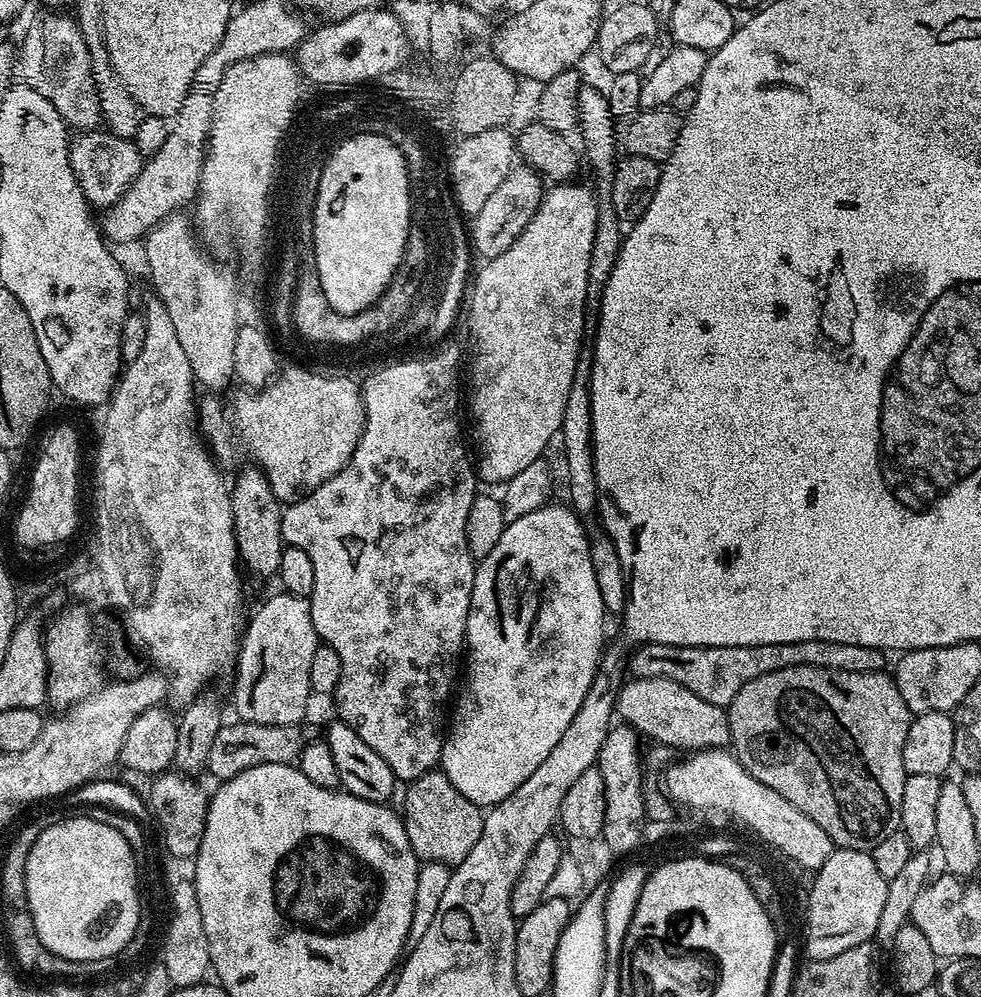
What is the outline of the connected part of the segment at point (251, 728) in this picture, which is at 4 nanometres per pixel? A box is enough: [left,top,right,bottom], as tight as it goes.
[207,722,306,782]

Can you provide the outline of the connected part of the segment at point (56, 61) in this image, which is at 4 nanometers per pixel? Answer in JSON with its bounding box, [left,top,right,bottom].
[20,10,103,132]

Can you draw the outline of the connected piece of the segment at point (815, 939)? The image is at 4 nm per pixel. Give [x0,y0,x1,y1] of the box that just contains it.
[804,848,889,960]

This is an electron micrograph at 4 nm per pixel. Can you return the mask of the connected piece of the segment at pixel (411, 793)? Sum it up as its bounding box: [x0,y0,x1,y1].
[402,770,485,866]

